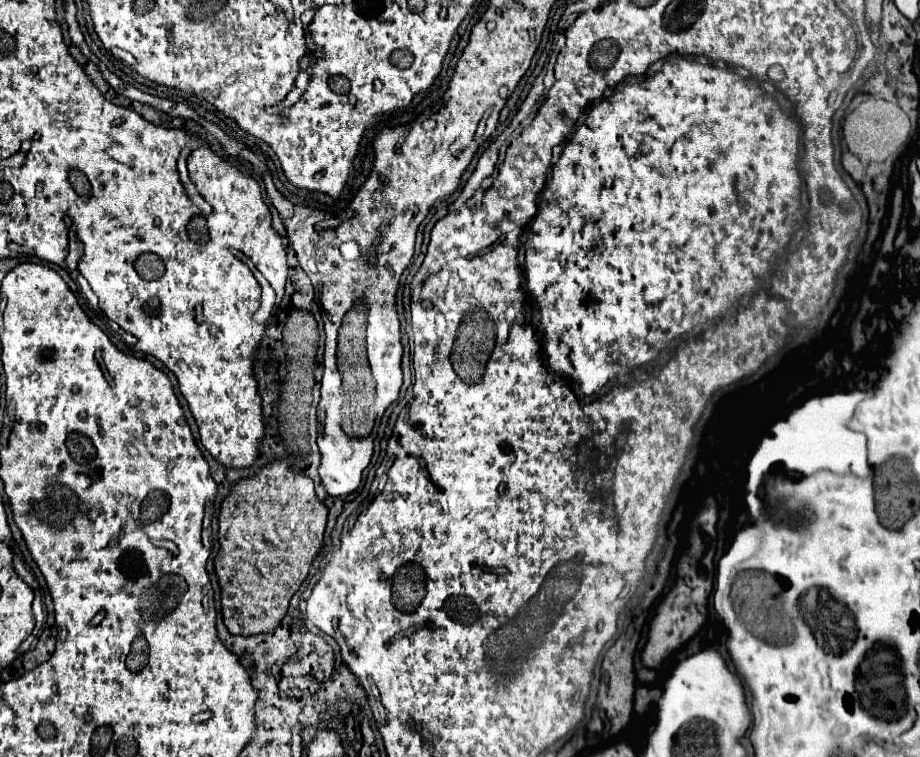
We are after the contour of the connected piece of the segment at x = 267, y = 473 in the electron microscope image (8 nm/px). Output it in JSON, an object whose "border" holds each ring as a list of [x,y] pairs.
{"border":[[[273,462],[271,466],[267,466],[265,470],[261,470],[257,476],[253,476],[249,480],[241,480],[241,482],[237,482],[231,488],[229,496],[221,502],[221,514],[219,514],[219,544],[221,544],[221,550],[219,550],[217,558],[215,558],[215,572],[219,576],[219,584],[221,584],[221,590],[223,590],[223,622],[225,622],[227,630],[231,634],[253,636],[253,634],[261,634],[261,632],[271,632],[283,620],[283,616],[287,614],[287,608],[289,608],[289,600],[299,590],[299,588],[293,588],[293,586],[299,586],[307,578],[309,566],[311,566],[313,558],[317,556],[317,552],[323,546],[325,524],[327,524],[327,508],[315,496],[313,482],[309,478],[305,478],[305,476],[299,476],[299,474],[291,472],[289,466],[287,466],[287,462]]]}

